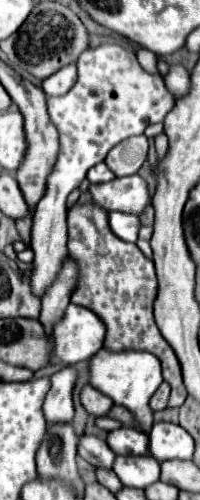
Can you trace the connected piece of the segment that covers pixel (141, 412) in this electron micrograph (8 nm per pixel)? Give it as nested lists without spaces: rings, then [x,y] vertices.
[[[100,349],[96,351],[90,361],[88,361],[88,375],[90,375],[90,383],[100,389],[106,397],[110,397],[116,405],[122,405],[126,409],[130,409],[132,417],[136,417],[136,427],[144,433],[150,433],[152,429],[152,421],[154,421],[154,411],[150,409],[148,401],[154,395],[154,391],[160,387],[162,383],[162,369],[160,369],[160,361],[148,353],[148,351],[120,351],[120,353],[112,353],[110,349]]]

